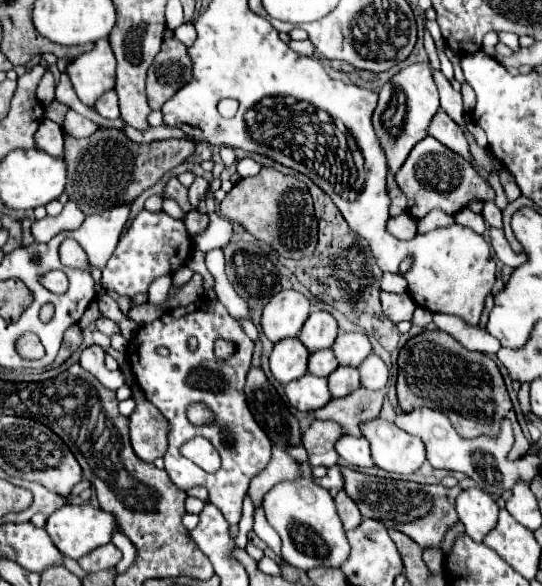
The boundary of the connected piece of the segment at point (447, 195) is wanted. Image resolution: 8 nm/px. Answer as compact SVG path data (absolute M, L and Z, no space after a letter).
M427 135L421 143L417 143L417 147L413 147L395 179L407 197L407 213L411 213L415 219L423 219L431 209L441 209L447 215L455 215L457 211L467 207L469 201L485 203L495 199L493 187L477 173L477 169L431 135Z

